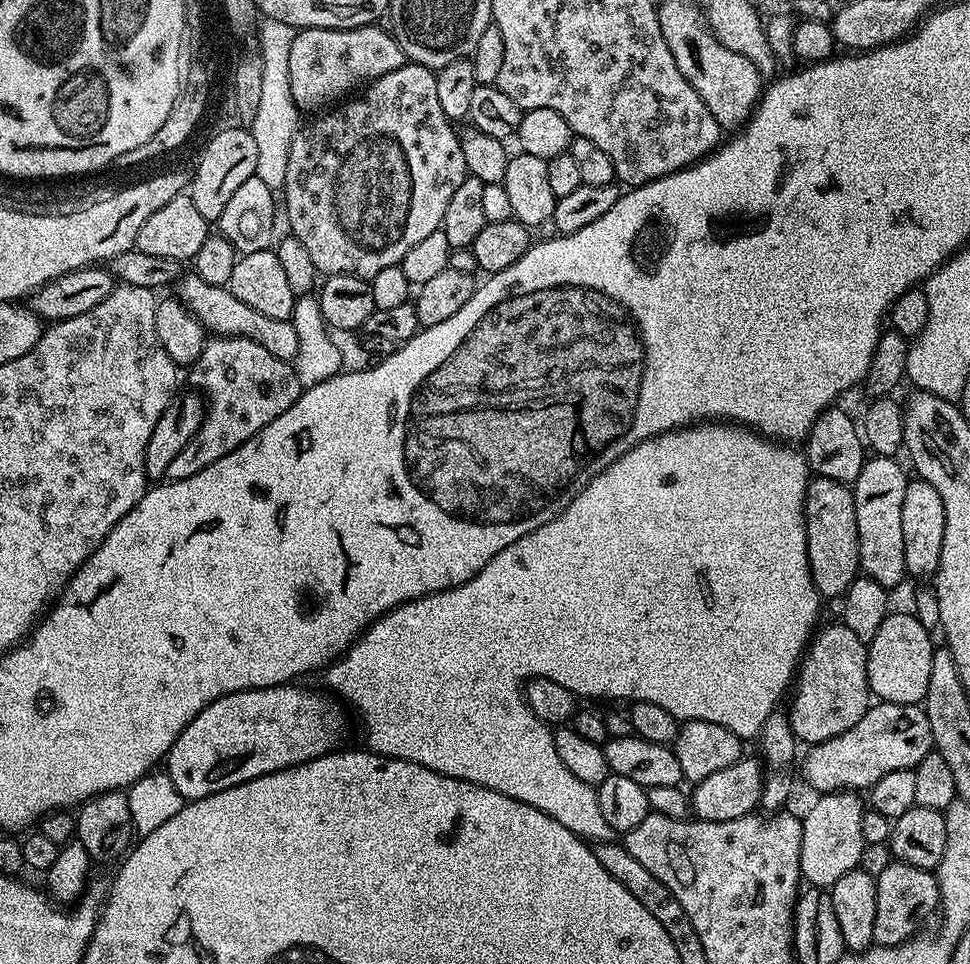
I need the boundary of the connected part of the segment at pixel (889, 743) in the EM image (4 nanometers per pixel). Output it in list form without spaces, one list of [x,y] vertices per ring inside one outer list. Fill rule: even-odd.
[[[876,702],[869,707],[865,716],[850,726],[850,730],[807,749],[804,776],[816,794],[867,790],[878,782],[878,778],[886,778],[890,770],[915,768],[933,748],[930,722],[920,704]]]

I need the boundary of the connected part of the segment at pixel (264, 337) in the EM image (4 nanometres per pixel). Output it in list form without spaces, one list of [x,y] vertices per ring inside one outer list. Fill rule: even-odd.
[[[195,274],[181,275],[178,281],[178,299],[185,304],[198,318],[204,329],[216,336],[245,336],[265,350],[270,350],[274,358],[282,358],[292,362],[298,354],[297,331],[294,330],[291,320],[282,318],[266,318],[254,306],[246,306],[246,302],[238,302],[234,294],[226,286],[210,286],[210,282],[202,282]]]

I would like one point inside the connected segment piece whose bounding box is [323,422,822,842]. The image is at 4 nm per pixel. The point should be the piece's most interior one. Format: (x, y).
(679, 575)

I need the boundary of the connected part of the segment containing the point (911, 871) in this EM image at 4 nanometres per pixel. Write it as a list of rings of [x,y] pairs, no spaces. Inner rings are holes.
[[[893,862],[876,876],[878,906],[874,913],[874,941],[877,945],[895,946],[921,931],[924,920],[928,920],[940,907],[940,885],[927,868],[915,868],[909,864]]]

